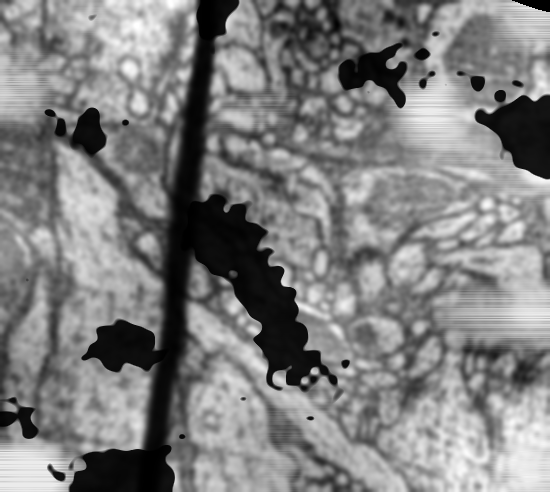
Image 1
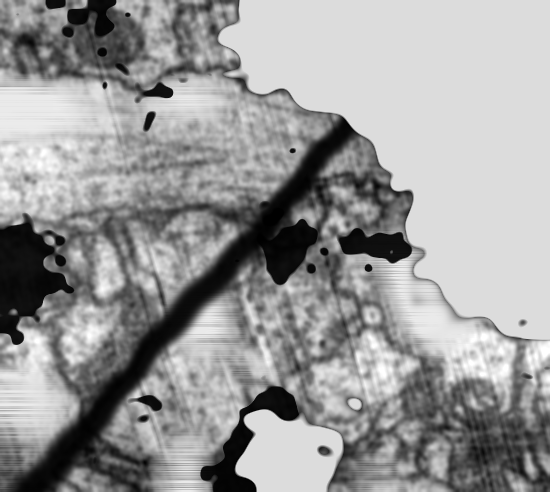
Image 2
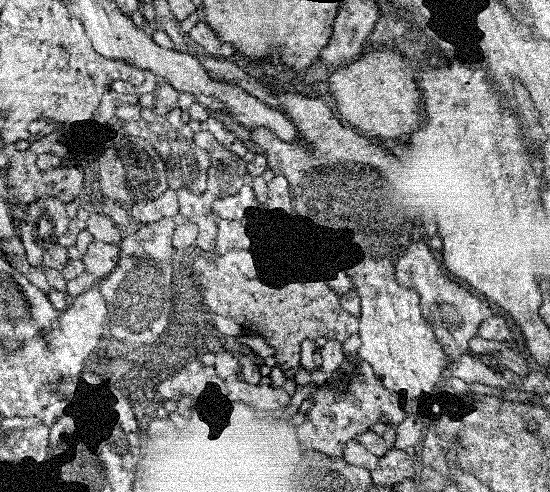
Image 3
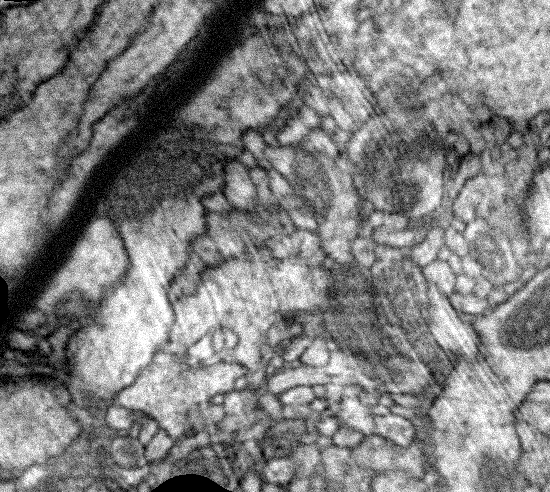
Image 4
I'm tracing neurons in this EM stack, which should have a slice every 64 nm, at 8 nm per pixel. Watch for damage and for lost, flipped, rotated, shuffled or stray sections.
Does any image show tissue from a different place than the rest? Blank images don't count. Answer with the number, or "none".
2

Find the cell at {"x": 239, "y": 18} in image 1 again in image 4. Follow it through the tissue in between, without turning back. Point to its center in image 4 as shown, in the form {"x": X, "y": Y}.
{"x": 165, "y": 390}

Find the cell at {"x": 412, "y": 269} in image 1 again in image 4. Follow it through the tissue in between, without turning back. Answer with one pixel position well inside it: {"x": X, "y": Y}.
{"x": 440, "y": 273}

